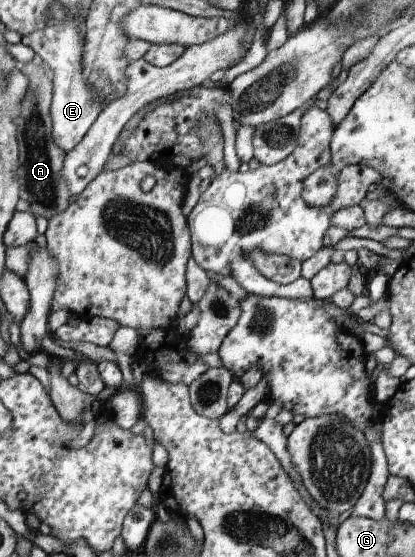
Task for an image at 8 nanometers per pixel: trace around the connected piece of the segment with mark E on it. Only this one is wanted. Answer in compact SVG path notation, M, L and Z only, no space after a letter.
M76 18L58 26L43 26L22 37L23 45L28 45L36 53L36 57L43 62L53 75L53 93L50 105L52 119L53 141L65 153L71 151L89 131L93 122L102 111L102 104L98 101L97 92L86 83L82 72L82 53L84 34Z

